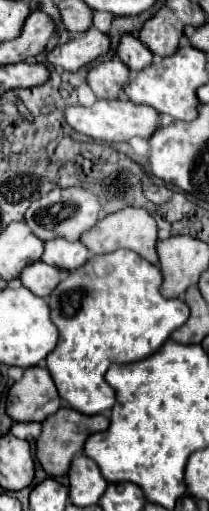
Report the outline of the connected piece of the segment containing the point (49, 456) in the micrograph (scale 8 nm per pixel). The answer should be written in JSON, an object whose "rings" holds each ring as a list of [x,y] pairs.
{"rings":[[[62,407],[58,409],[52,417],[48,417],[46,421],[42,421],[42,435],[38,437],[38,459],[44,467],[44,471],[50,477],[60,477],[60,475],[68,475],[72,459],[84,449],[86,439],[92,433],[98,431],[106,431],[110,425],[110,419],[106,415],[82,415],[74,409]]]}

